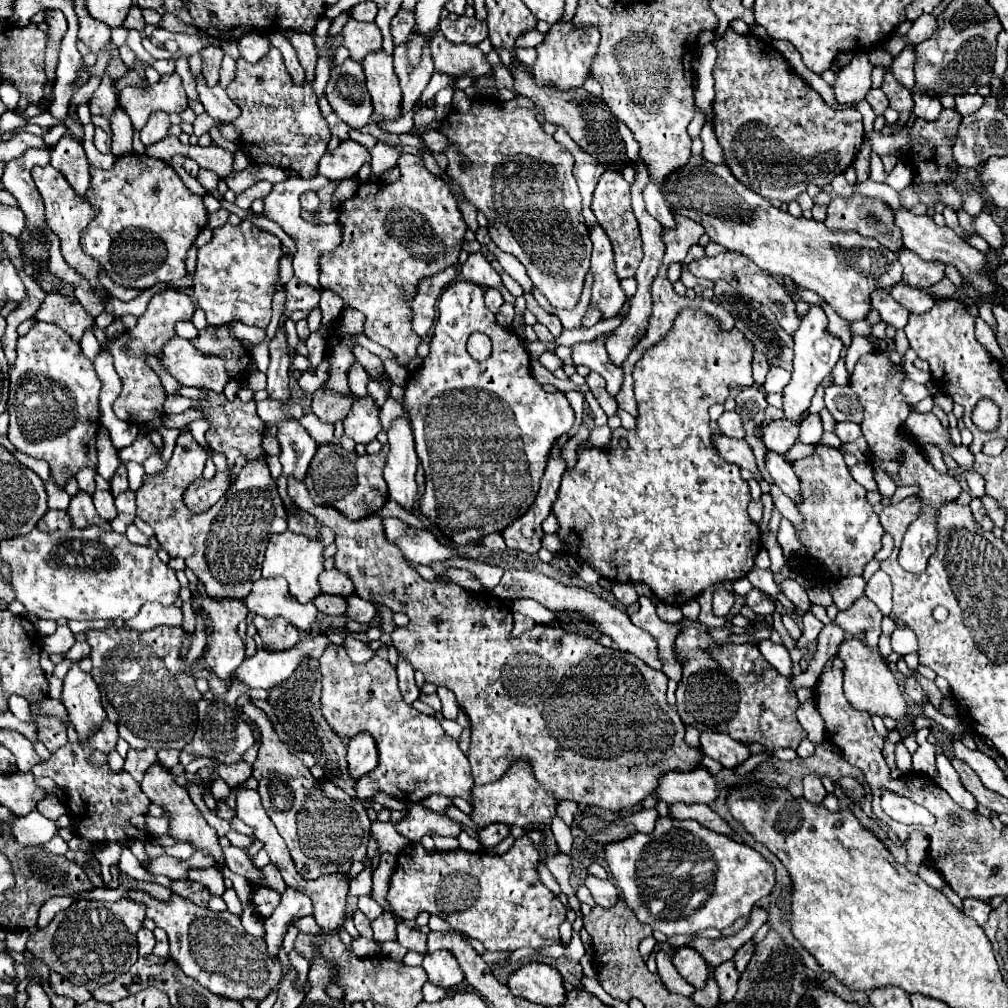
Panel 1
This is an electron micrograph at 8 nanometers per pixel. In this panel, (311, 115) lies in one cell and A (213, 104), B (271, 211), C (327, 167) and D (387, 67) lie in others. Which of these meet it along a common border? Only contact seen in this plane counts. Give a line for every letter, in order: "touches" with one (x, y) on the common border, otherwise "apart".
A: touches (235, 103)
B: touches (306, 177)
C: touches (318, 161)
D: apart

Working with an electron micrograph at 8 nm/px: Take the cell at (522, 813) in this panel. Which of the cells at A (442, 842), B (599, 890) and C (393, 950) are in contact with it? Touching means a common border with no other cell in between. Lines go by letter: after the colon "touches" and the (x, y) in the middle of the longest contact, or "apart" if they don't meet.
A: apart
B: apart
C: apart

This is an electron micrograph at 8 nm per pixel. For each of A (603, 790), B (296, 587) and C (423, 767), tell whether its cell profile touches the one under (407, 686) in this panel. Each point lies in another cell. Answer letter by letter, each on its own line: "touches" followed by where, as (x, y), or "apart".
A: touches (408, 660)
B: apart
C: touches (400, 689)

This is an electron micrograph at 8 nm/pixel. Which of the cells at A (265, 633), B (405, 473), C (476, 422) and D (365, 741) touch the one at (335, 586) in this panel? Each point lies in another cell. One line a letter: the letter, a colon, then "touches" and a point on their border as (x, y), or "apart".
A: apart
B: apart
C: apart
D: apart

